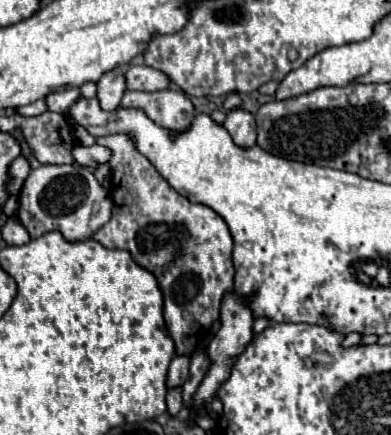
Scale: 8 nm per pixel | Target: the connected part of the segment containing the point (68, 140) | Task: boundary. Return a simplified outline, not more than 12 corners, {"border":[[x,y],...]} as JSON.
{"border":[[65,114],[17,116],[41,164],[73,164]]}

